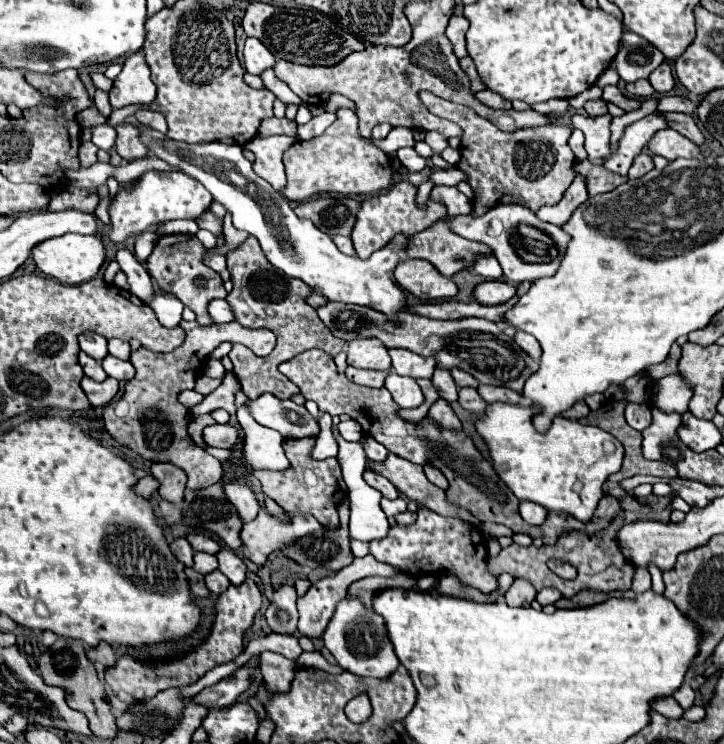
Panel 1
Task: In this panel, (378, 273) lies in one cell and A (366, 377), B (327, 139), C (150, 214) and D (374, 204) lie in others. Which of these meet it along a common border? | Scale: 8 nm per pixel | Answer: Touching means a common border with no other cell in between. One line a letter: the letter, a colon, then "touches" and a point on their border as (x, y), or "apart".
A: apart
B: touches (283, 196)
C: touches (197, 181)
D: touches (382, 247)

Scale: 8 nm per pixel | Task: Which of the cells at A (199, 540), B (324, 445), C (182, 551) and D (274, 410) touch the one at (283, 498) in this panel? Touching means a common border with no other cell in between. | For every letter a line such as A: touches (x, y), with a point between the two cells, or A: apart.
A: apart
B: touches (316, 457)
C: apart
D: touches (300, 437)

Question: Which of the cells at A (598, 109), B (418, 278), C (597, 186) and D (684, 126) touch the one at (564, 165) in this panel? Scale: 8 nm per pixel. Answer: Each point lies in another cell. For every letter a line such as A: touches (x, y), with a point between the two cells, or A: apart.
A: apart
B: apart
C: touches (573, 168)
D: apart

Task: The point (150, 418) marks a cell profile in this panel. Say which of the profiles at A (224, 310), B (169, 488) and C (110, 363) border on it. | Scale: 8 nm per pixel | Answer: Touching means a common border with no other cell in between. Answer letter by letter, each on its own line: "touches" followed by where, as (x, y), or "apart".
A: touches (223, 322)
B: touches (173, 465)
C: touches (134, 368)

